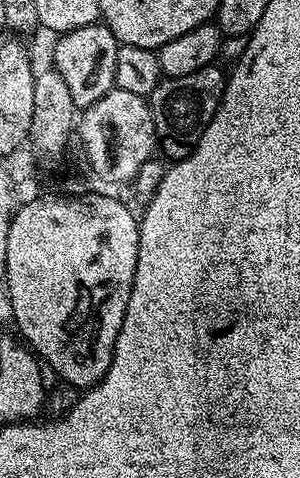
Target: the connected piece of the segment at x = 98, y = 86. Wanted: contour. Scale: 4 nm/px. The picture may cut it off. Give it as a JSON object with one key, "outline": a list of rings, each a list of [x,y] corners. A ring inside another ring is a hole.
{"outline":[[[98,22],[91,26],[79,26],[79,30],[62,32],[56,40],[52,67],[56,68],[63,78],[78,109],[90,108],[115,86],[115,54],[119,47],[115,34],[111,34],[106,24]]]}

